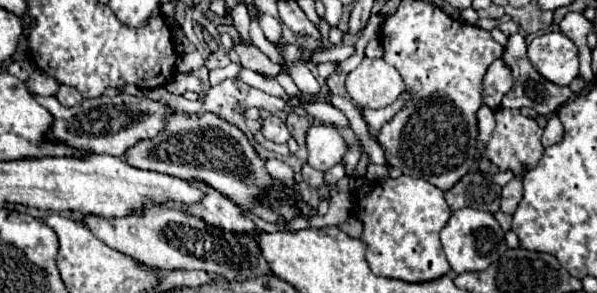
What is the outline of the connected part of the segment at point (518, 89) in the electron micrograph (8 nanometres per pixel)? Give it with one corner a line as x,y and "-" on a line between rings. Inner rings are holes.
514,33
514,35
508,37
508,47
506,47
506,51
504,51
502,57
504,57
504,61
508,61
508,65
510,65
510,69
512,69
514,85
512,85
512,89
502,97
500,107
532,107
536,113
548,115
548,113
556,111
562,103
566,103
566,101
572,97
570,87
560,87
560,85
550,83
548,79
544,79
544,77
532,67
532,63
530,63
528,57
526,57
524,37
522,37
520,33

